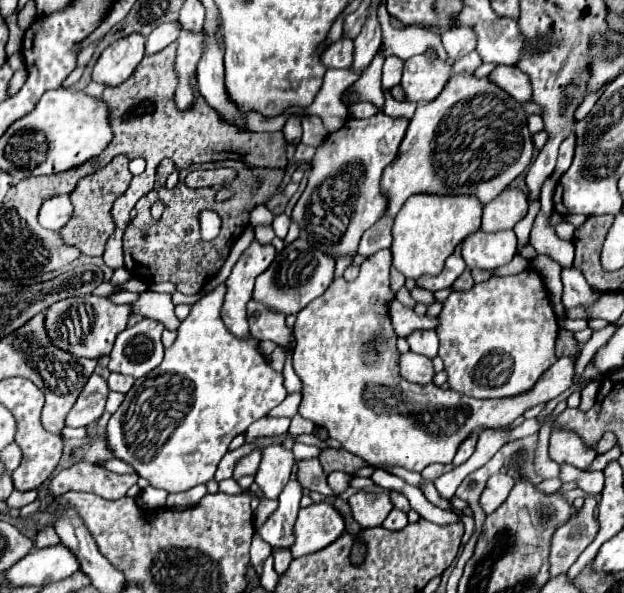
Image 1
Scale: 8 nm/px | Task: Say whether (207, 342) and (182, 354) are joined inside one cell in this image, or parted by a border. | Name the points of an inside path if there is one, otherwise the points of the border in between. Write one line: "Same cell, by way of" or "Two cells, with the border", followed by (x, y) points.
Same cell, by way of (178, 346)

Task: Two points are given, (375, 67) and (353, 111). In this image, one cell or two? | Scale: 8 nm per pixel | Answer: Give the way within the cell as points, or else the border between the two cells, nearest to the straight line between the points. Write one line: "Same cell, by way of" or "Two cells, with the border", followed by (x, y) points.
Two cells, with the border (357, 100), (373, 103), (373, 105), (376, 105), (378, 107), (379, 112)

